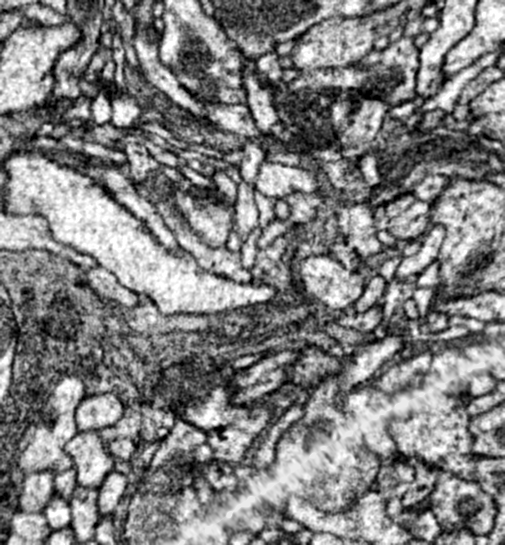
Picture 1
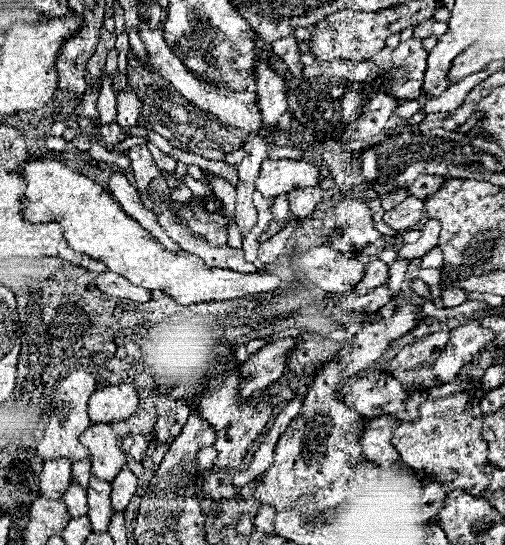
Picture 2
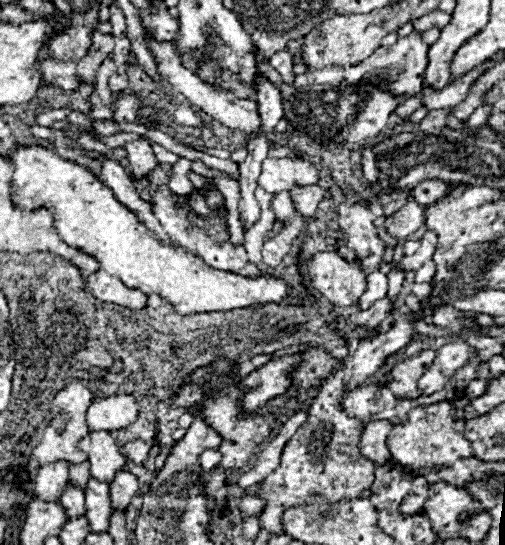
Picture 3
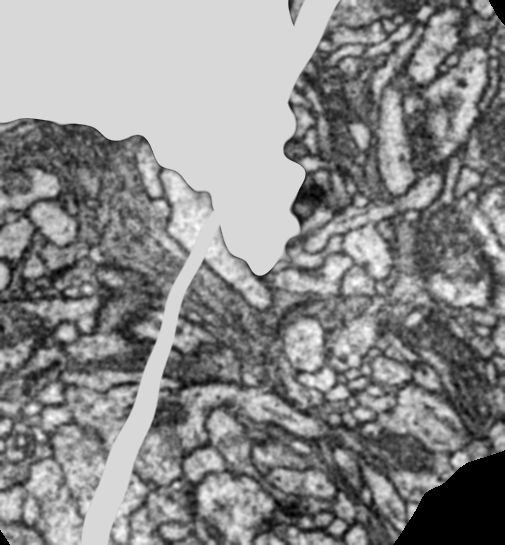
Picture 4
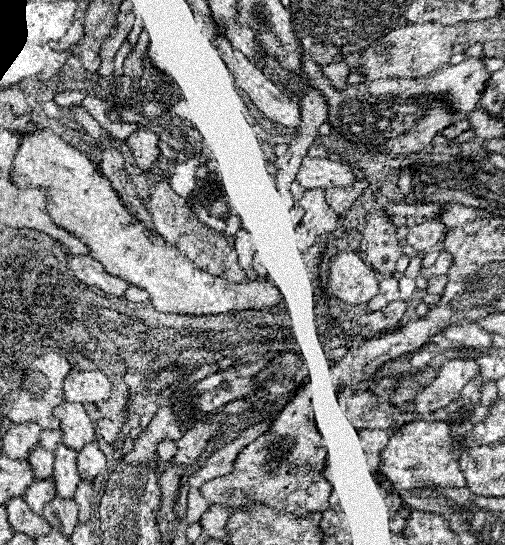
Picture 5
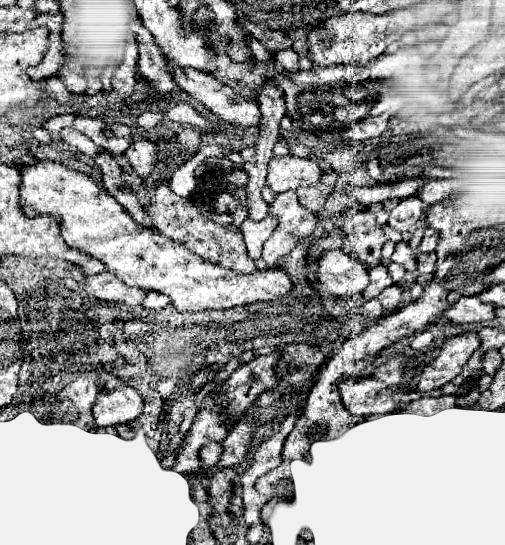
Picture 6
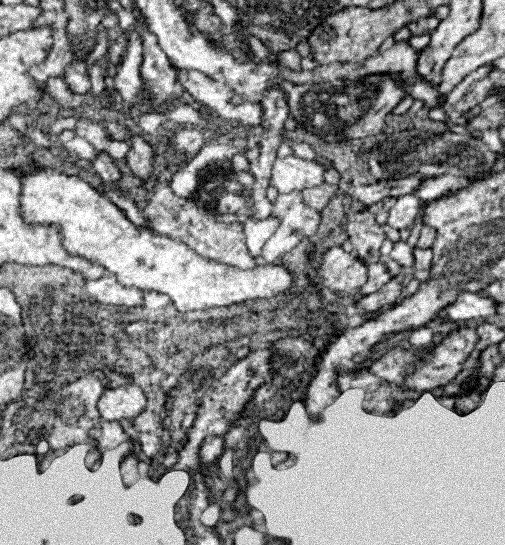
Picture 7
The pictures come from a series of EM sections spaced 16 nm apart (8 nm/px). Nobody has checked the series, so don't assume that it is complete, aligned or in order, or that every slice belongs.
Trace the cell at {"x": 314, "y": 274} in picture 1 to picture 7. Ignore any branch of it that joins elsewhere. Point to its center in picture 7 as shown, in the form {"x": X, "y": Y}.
{"x": 340, "y": 270}

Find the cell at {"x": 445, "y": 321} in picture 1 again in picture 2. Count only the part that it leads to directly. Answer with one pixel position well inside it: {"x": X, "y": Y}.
{"x": 454, "y": 298}

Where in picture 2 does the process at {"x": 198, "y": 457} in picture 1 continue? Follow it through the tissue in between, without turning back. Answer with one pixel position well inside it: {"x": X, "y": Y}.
{"x": 208, "y": 457}

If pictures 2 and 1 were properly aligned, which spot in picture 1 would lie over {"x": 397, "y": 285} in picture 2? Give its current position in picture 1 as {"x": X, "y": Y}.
{"x": 391, "y": 304}

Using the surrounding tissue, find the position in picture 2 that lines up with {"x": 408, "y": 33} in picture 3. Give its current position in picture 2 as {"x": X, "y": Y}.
{"x": 408, "y": 37}

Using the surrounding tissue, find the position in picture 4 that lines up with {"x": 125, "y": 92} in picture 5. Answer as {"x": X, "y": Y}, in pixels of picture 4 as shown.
{"x": 324, "y": 75}

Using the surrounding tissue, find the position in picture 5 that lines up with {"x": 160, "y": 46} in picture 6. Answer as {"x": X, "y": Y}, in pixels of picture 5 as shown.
{"x": 216, "y": 21}

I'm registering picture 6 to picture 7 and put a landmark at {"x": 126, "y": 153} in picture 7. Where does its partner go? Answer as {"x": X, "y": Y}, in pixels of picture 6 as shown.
{"x": 126, "y": 149}

